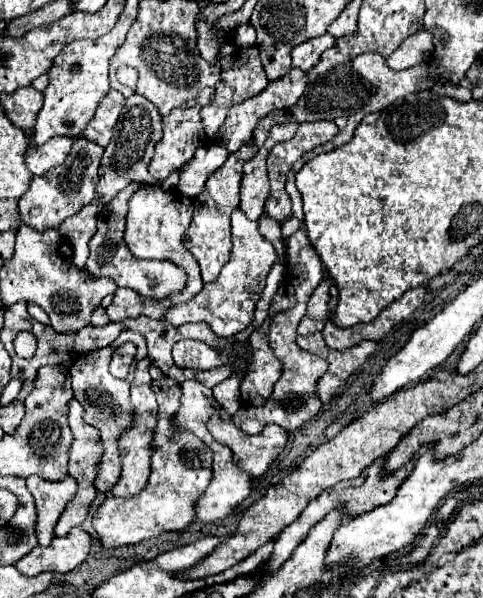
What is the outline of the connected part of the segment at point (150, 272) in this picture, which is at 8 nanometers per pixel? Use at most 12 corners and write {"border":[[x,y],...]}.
{"border":[[123,188],[97,216],[85,270],[143,298],[185,288],[173,262],[131,256],[125,240],[129,198]]}

